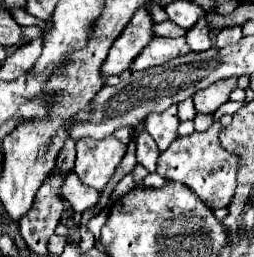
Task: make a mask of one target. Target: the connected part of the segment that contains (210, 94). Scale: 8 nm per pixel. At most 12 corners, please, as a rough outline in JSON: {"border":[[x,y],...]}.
{"border":[[237,78],[217,80],[195,94],[195,110],[213,114],[237,88]]}

